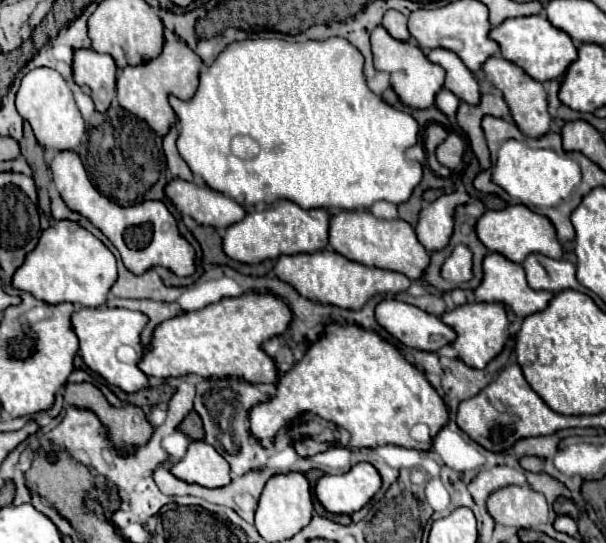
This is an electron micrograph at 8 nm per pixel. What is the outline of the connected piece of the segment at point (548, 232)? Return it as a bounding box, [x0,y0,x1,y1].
[477,205,561,263]

